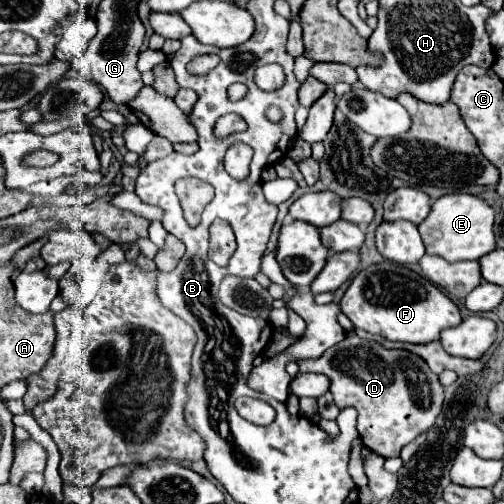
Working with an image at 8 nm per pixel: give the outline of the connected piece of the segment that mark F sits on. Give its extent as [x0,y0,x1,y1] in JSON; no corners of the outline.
[340,261,462,343]

